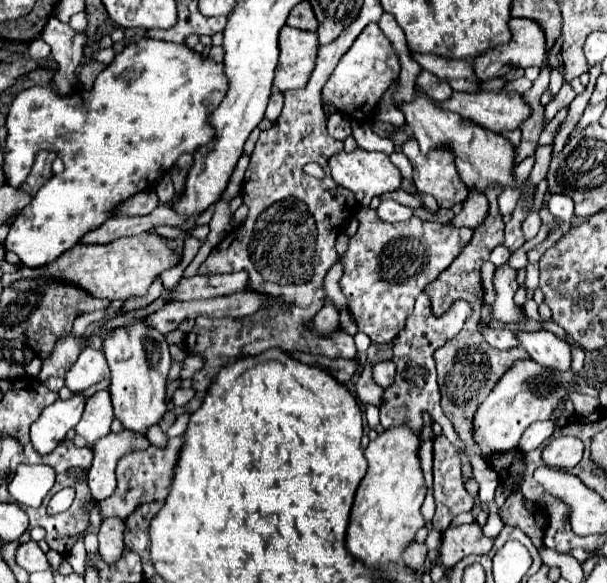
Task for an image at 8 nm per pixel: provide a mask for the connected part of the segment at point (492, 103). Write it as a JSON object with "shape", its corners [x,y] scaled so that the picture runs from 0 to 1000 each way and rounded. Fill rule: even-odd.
{"shape":[[[853,156],[748,160],[741,173],[722,180],[820,228],[857,221],[860,208],[867,208],[876,190]]]}

